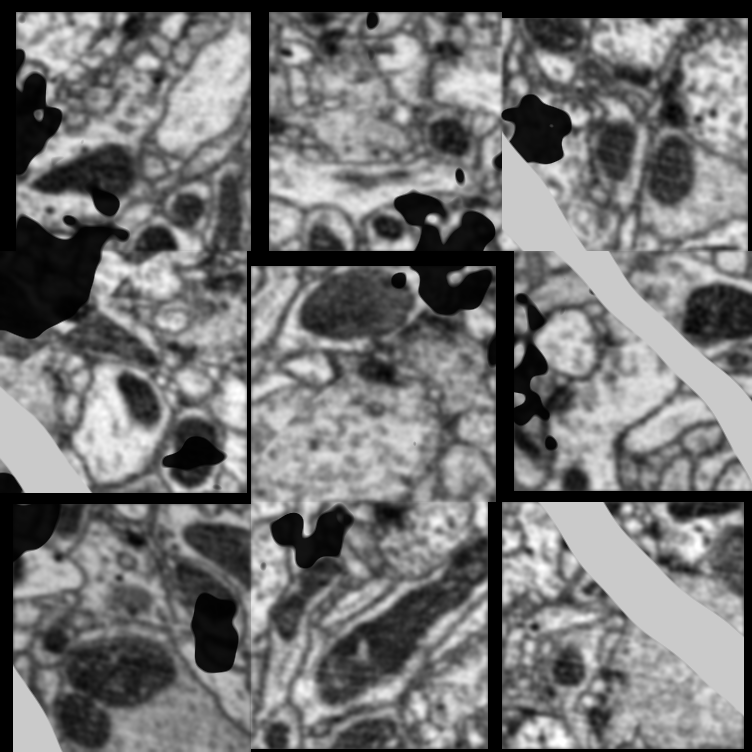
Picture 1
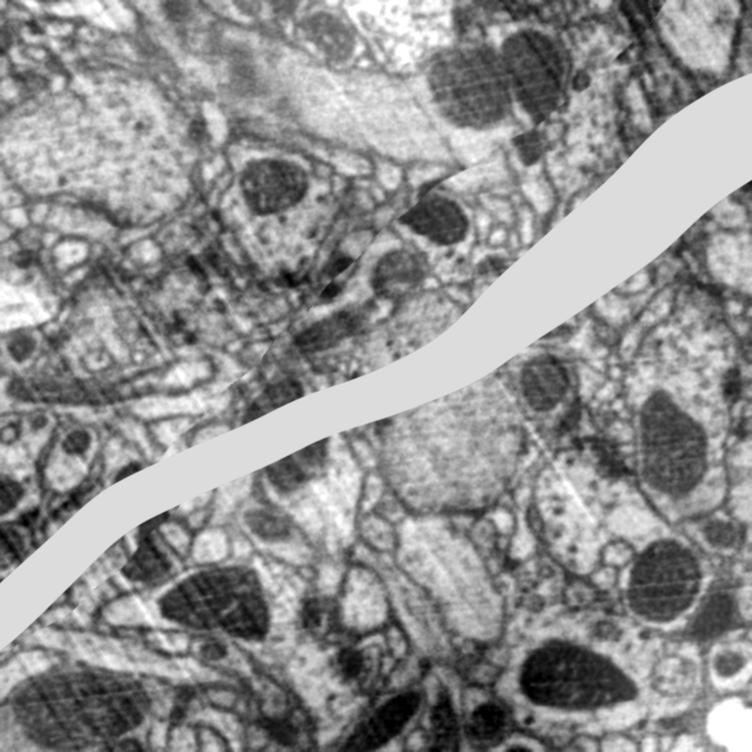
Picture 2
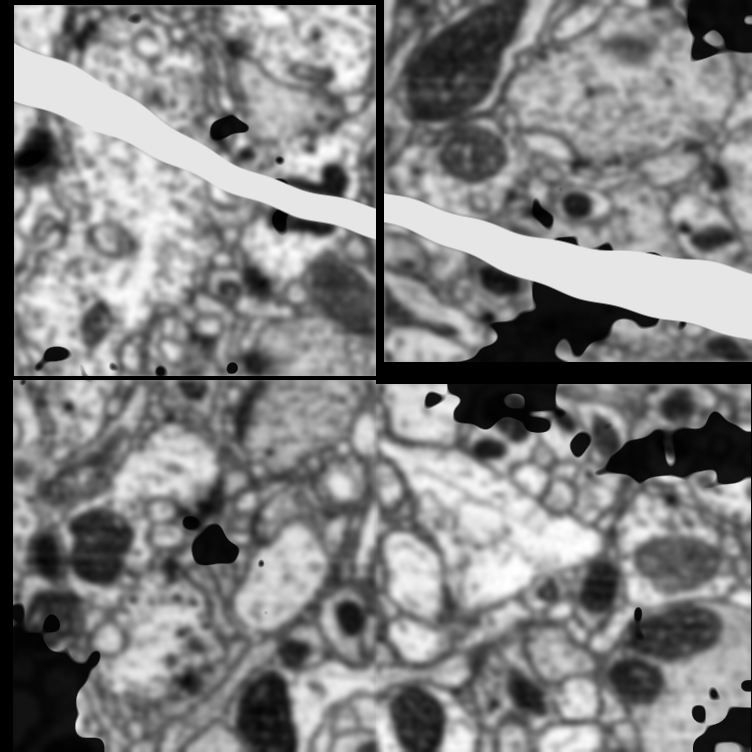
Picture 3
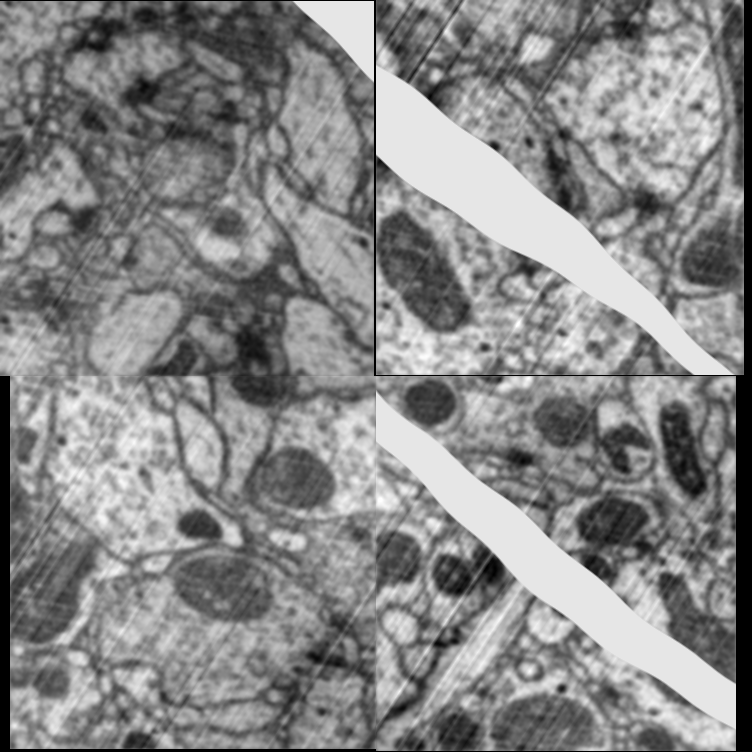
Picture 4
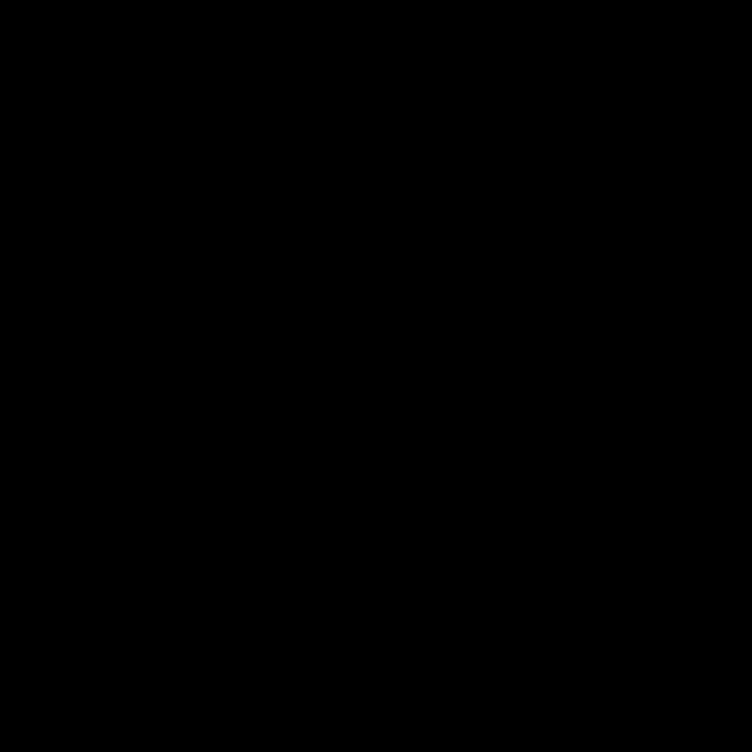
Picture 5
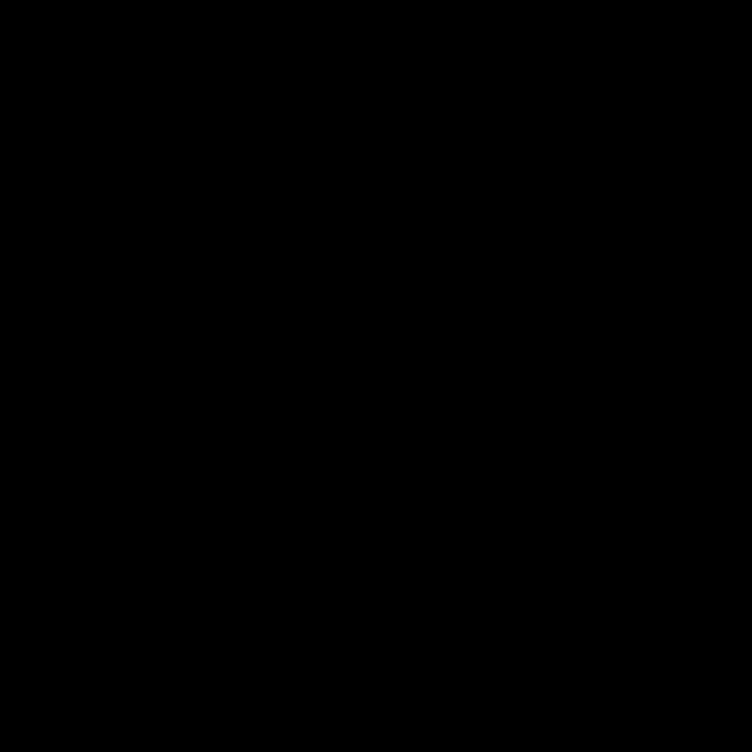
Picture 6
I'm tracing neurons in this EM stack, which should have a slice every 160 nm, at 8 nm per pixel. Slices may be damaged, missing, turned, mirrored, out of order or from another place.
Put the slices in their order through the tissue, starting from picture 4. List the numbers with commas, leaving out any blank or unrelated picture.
4, 3, 1, 2

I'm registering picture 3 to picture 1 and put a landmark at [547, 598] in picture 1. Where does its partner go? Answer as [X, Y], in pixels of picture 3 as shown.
[174, 301]

